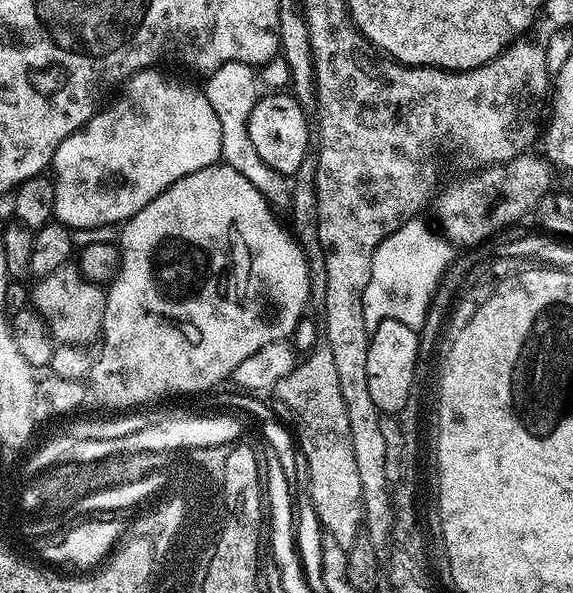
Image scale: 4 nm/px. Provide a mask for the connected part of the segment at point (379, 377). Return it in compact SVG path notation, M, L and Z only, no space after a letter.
M387 319L371 328L366 353L366 382L370 385L370 398L385 416L400 413L413 398L412 382L416 379L416 363L420 353L417 328L402 325L402 321Z

